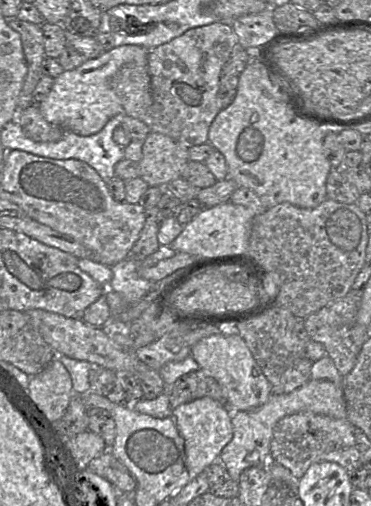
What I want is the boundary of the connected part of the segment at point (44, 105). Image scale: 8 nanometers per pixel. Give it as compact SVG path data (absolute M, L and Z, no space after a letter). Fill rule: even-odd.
M123 45L101 53L97 58L85 60L75 69L63 71L54 78L52 87L37 106L49 123L64 132L81 136L96 134L114 116L123 113L119 97L111 86L112 77L126 64L147 67L149 50L138 45Z

